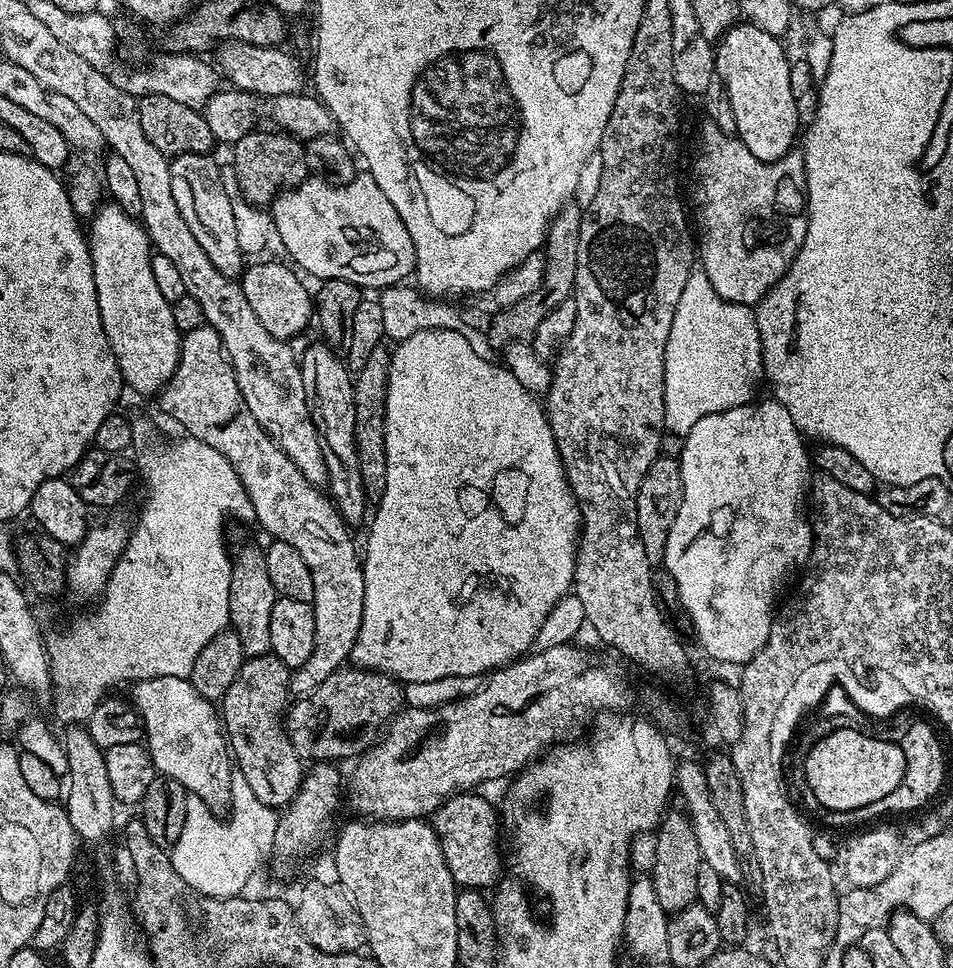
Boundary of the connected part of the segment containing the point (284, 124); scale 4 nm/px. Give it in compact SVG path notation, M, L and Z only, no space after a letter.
M216 91L202 108L206 126L210 126L213 141L220 143L221 140L222 143L228 144L227 146L235 146L248 132L257 131L259 124L256 123L260 119L269 120L272 123L269 125L296 137L301 142L307 142L319 136L328 136L333 131L332 115L328 113L328 107L315 95L306 96L307 94L296 92L281 96L257 96L250 92L229 91Z

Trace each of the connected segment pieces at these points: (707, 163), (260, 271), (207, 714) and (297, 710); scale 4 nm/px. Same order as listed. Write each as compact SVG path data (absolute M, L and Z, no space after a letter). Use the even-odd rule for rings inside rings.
M710 130L710 132L706 133L704 136L704 145L700 148L700 157L696 160L696 220L694 216L694 228L698 233L698 264L699 267L704 269L704 273L708 278L710 278L710 282L714 285L714 290L718 290L718 294L724 299L726 302L734 302L735 304L746 304L749 306L755 306L759 304L760 299L762 299L770 289L776 285L776 283L782 279L782 277L786 274L786 270L789 266L794 262L794 258L798 254L798 250L802 246L802 242L806 238L806 226L808 225L808 197L806 195L806 174L804 173L804 157L800 154L789 154L784 157L782 160L759 160L758 158L754 158L754 154L750 154L750 150L746 150L746 146L739 140L735 135L728 135L726 133L722 133L717 130Z
M260 262L247 265L241 273L239 286L249 302L250 308L266 330L279 340L291 341L314 316L314 302L310 292L300 282L301 277L287 263Z
M183 676L137 680L133 688L131 703L143 724L143 739L157 773L177 780L209 808L227 809L232 803L234 760L217 705L202 698L191 679Z
M339 668L322 686L291 701L286 731L294 750L304 762L341 762L347 756L359 757L376 743L382 729L402 708L399 680L368 668Z

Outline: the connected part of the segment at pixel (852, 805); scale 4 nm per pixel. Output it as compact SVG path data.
M836 726L807 749L803 774L822 806L832 811L852 811L890 795L903 782L905 770L906 758L895 739L879 740L856 728Z

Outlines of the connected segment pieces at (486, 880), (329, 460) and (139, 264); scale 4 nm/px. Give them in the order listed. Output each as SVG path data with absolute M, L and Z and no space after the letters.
M475 791L457 792L431 817L430 823L440 839L440 848L446 858L446 866L457 885L464 890L491 889L502 875L502 856L496 845L498 812L484 796Z
M317 342L305 350L304 356L299 357L300 373L302 374L302 386L306 390L306 402L312 415L312 421L316 427L316 433L320 436L320 449L322 450L322 462L326 462L326 474L328 483L326 485L327 495L345 524L355 526L360 524L370 512L370 497L364 493L362 486L362 466L358 462L356 443L354 442L354 390L352 382L353 373L348 371L348 365L337 353L333 352L327 344Z
M108 202L97 207L91 220L92 225L87 225L86 228L86 239L94 270L94 290L98 294L98 310L102 314L102 326L106 330L110 350L114 350L120 377L129 389L133 388L144 396L150 395L151 392L152 395L159 393L178 366L182 334L176 329L171 303L162 298L154 282L152 243L148 241L148 233L144 231L143 223L137 217L126 214L114 203Z

